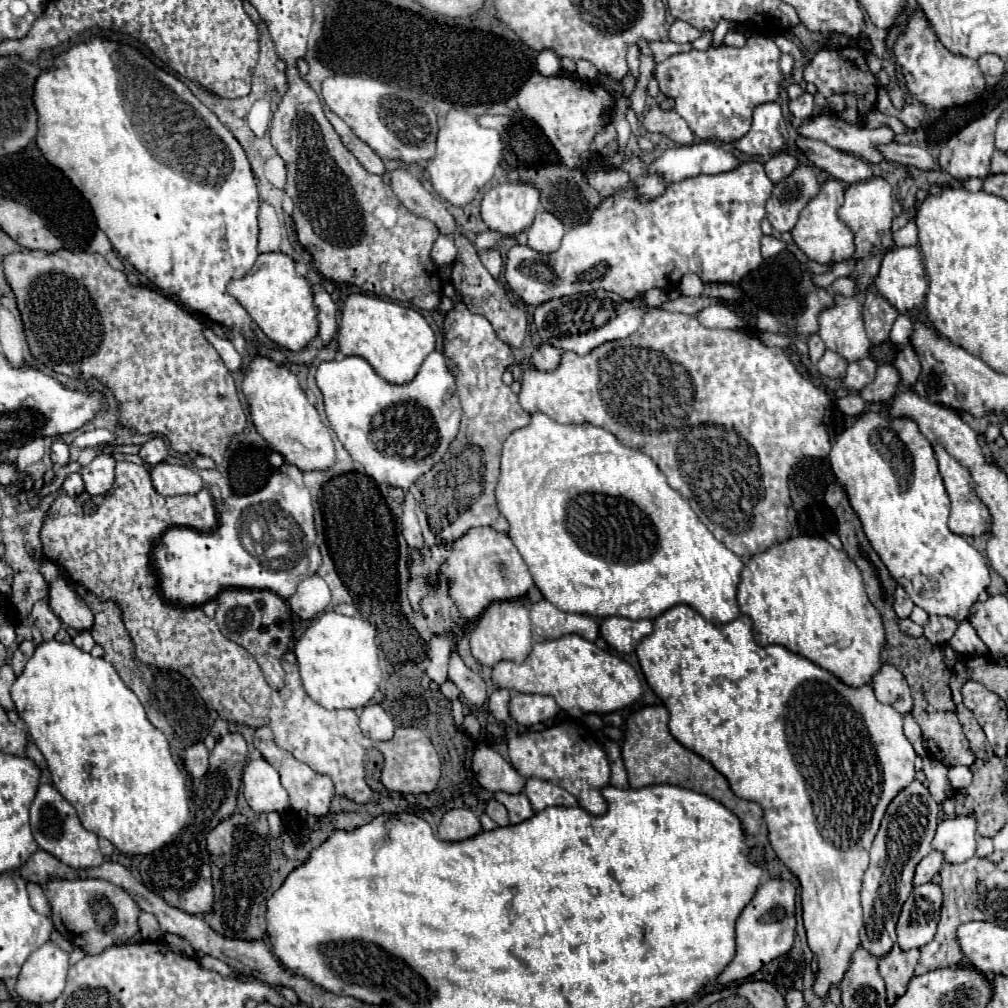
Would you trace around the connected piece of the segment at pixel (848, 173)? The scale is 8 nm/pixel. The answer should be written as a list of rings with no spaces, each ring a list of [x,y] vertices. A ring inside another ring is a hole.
[[[800,137],[798,147],[806,153],[810,163],[814,163],[818,169],[828,171],[830,175],[834,175],[836,179],[840,179],[848,185],[856,183],[856,181],[866,181],[874,173],[870,163],[864,161],[862,157],[856,157],[852,153],[842,153],[842,151],[826,145],[824,141]]]

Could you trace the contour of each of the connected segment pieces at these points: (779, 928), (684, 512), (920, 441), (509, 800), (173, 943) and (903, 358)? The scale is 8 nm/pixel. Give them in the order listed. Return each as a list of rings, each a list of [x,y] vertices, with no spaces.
[[[768,879],[764,881],[752,901],[744,907],[736,921],[736,955],[726,965],[726,969],[718,975],[718,983],[730,983],[738,979],[746,979],[748,975],[756,973],[764,963],[770,963],[772,959],[788,953],[792,949],[794,937],[796,937],[796,889],[792,883],[784,879]]]
[[[534,413],[530,425],[514,431],[506,441],[504,441],[504,449],[502,449],[502,473],[498,479],[498,487],[496,487],[496,499],[498,499],[498,509],[500,513],[506,517],[508,525],[510,525],[510,539],[514,541],[518,553],[522,555],[522,559],[526,561],[530,575],[534,579],[534,585],[542,591],[542,595],[556,607],[560,607],[562,611],[568,613],[584,613],[584,615],[592,615],[592,617],[610,617],[610,615],[618,615],[618,617],[626,617],[626,619],[654,619],[660,613],[664,613],[666,609],[674,607],[674,605],[688,605],[692,609],[696,609],[706,621],[714,623],[714,625],[724,625],[734,621],[740,615],[740,609],[736,605],[736,591],[740,585],[740,575],[744,569],[744,563],[738,555],[734,555],[730,549],[726,549],[706,527],[704,523],[698,519],[698,515],[690,509],[688,501],[680,497],[680,493],[676,493],[664,473],[656,467],[656,463],[652,459],[648,459],[644,453],[628,449],[624,445],[618,443],[618,439],[608,433],[602,427],[590,425],[590,423],[582,423],[582,425],[562,425],[556,423],[554,419],[550,419],[544,413]]]
[[[876,411],[862,413],[854,425],[834,441],[830,465],[838,481],[844,485],[850,505],[860,517],[874,551],[880,555],[896,583],[910,595],[914,605],[922,607],[930,615],[946,615],[956,621],[964,621],[978,595],[990,585],[990,573],[986,559],[966,541],[966,537],[952,533],[946,525],[950,499],[938,471],[932,443],[920,433],[916,421],[910,417],[886,417]]]
[[[496,793],[496,799],[506,805],[508,813],[510,813],[510,823],[512,825],[522,823],[522,821],[526,821],[526,819],[530,819],[534,815],[534,811],[530,807],[530,801],[528,801],[528,797],[524,793],[516,793],[516,795]]]
[[[166,933],[166,935],[164,935],[164,941],[168,943],[168,949],[170,949],[170,951],[176,951],[176,953],[180,953],[180,955],[188,955],[188,957],[194,955],[192,947],[188,947],[188,943],[184,943],[184,939],[180,939],[178,935],[170,935],[170,933]]]
[[[904,347],[898,355],[896,355],[896,361],[894,361],[894,367],[896,371],[900,373],[900,383],[904,387],[912,387],[918,379],[918,373],[920,373],[920,359],[918,355],[912,351],[912,347]]]

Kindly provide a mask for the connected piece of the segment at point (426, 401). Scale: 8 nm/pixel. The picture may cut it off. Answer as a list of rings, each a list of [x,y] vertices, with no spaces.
[[[434,351],[422,363],[418,375],[408,385],[392,385],[378,377],[362,357],[344,357],[342,361],[324,361],[318,367],[316,383],[324,395],[328,421],[340,443],[358,461],[374,481],[384,481],[390,487],[410,489],[410,485],[428,473],[448,451],[460,429],[460,399],[456,393],[456,379],[448,367],[444,353]]]

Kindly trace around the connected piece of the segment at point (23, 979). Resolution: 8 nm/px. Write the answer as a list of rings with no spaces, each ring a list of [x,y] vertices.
[[[48,941],[22,965],[22,971],[16,979],[16,997],[34,1005],[54,1001],[64,991],[66,973],[68,953]]]

